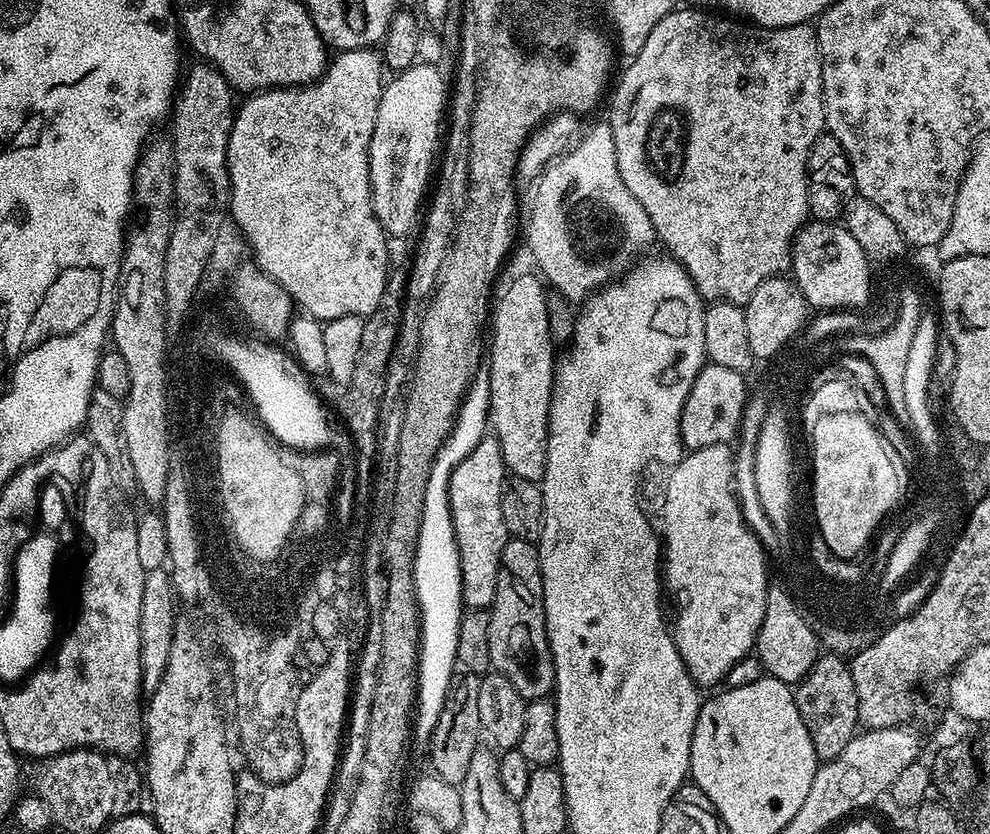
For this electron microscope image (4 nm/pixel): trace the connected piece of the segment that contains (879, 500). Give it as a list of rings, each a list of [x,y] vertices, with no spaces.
[[[857,410],[843,411],[828,412],[812,424],[812,504],[820,527],[819,539],[838,556],[848,558],[855,548],[864,548],[871,542],[876,527],[899,506],[904,484],[900,481],[902,468],[892,468],[876,432],[868,428]]]

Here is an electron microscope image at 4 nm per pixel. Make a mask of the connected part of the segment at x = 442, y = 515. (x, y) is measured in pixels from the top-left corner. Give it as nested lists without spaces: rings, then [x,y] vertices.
[[[481,361],[476,368],[464,400],[460,404],[459,414],[456,416],[455,426],[447,436],[446,442],[439,448],[435,456],[434,466],[431,467],[429,481],[426,482],[426,493],[423,495],[422,522],[419,524],[418,546],[415,552],[415,592],[417,604],[420,608],[420,656],[417,664],[417,704],[413,721],[412,743],[410,754],[420,762],[429,757],[429,746],[433,731],[437,728],[438,718],[445,706],[445,698],[450,694],[449,682],[455,676],[459,624],[464,615],[463,600],[461,598],[461,559],[458,558],[457,538],[454,534],[452,511],[449,508],[449,480],[453,476],[458,463],[470,454],[488,430],[488,410],[490,398],[490,370],[488,361]]]

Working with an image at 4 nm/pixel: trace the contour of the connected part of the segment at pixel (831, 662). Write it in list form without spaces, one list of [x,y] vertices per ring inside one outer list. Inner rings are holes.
[[[817,659],[800,683],[795,685],[794,691],[798,714],[802,714],[802,722],[806,722],[806,734],[810,734],[817,761],[838,758],[838,754],[846,750],[846,742],[857,735],[860,724],[858,692],[854,690],[852,669],[841,659]]]

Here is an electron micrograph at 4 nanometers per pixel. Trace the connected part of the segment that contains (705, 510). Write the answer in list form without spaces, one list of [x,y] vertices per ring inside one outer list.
[[[715,444],[689,451],[687,455],[679,461],[680,464],[668,476],[668,485],[664,488],[664,532],[662,528],[662,580],[666,585],[666,592],[672,595],[672,600],[676,603],[676,632],[674,628],[674,643],[682,662],[688,671],[688,677],[697,686],[704,684],[717,684],[723,681],[724,675],[743,656],[749,655],[756,647],[756,635],[764,621],[766,614],[766,598],[770,587],[770,564],[766,559],[765,545],[755,536],[744,521],[744,516],[740,513],[740,502],[736,498],[736,486],[734,466],[732,461],[734,452],[728,444]]]

